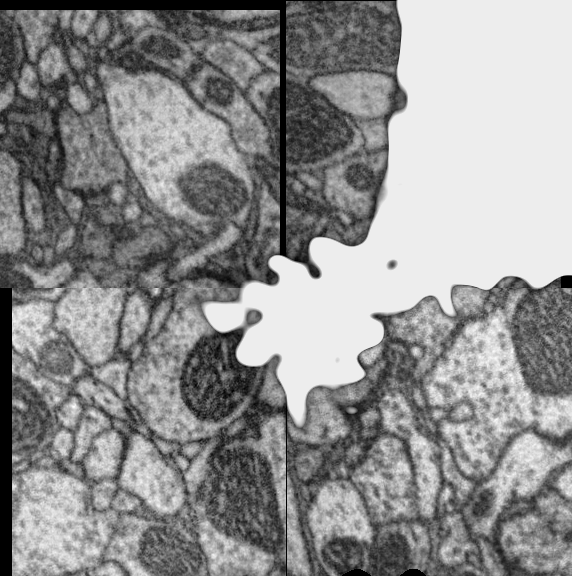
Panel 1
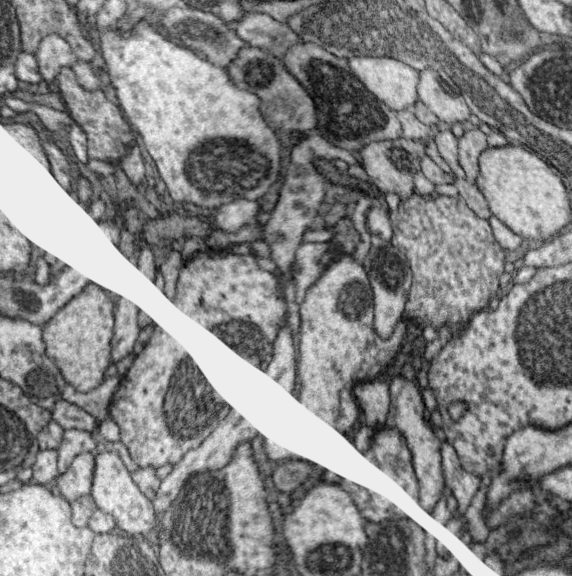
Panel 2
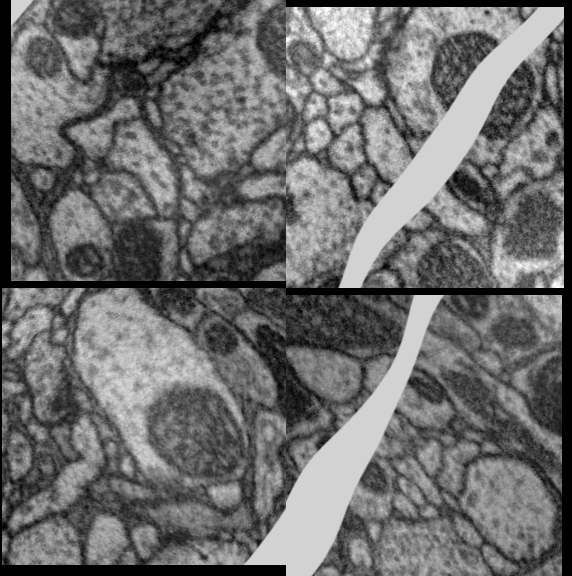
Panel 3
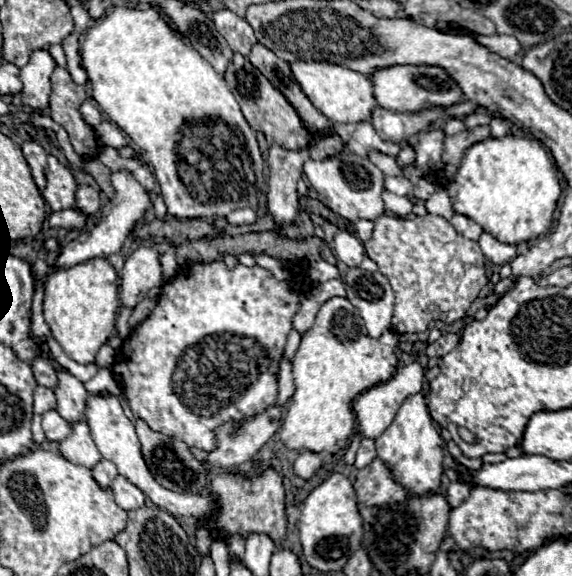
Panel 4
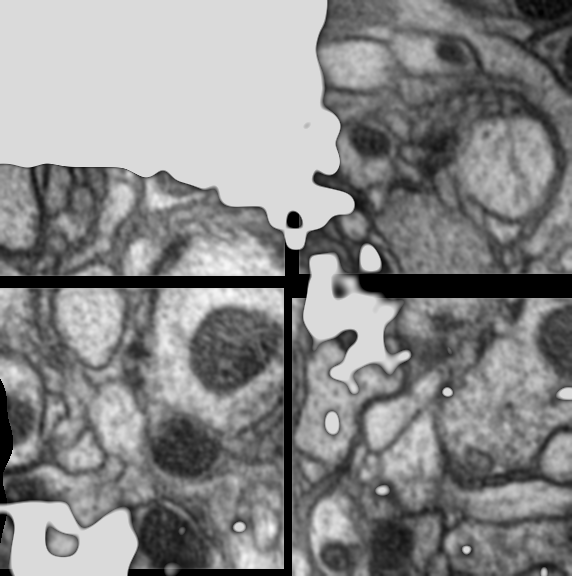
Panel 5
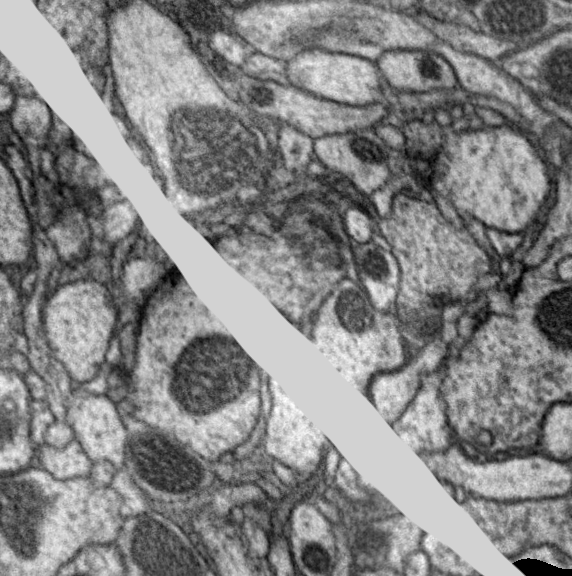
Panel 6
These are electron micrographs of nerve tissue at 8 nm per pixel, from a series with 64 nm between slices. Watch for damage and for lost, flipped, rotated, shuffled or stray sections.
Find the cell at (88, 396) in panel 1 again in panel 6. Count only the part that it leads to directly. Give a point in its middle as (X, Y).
(34, 381)

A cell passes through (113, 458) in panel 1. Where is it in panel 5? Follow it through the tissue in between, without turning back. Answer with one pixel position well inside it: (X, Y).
(84, 456)

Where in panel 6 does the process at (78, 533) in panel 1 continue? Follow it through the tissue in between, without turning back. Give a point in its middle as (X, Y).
(37, 523)

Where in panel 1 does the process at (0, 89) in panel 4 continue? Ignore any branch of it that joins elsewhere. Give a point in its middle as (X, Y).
(28, 85)

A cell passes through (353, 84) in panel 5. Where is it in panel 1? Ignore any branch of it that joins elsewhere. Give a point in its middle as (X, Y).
(364, 95)

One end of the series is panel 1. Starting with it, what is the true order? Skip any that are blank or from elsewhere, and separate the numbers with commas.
1, 2, 3, 4, 5, 6

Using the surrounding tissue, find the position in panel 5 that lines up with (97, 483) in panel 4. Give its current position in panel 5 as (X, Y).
(97, 488)

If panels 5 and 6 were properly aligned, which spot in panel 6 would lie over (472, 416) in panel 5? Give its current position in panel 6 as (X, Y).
(470, 390)

